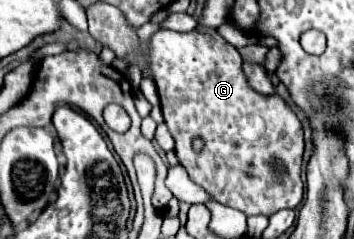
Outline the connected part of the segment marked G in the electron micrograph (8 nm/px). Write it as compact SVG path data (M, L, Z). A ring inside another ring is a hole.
M196 27L188 33L178 33L178 31L170 31L170 29L158 29L154 35L152 35L152 45L150 45L150 69L152 69L152 75L154 75L154 81L156 81L156 87L158 87L158 95L160 95L160 105L162 105L162 113L164 113L164 123L168 125L174 141L176 141L176 147L174 147L174 153L178 157L178 163L186 169L190 181L194 181L196 185L200 185L214 201L222 203L222 205L228 205L228 207L234 207L238 211L242 211L246 217L250 215L272 215L280 209L294 209L300 201L302 201L302 181L300 181L300 165L302 165L302 151L304 151L304 137L302 137L302 127L300 127L300 121L298 117L294 115L294 111L278 97L278 95L270 95L270 97L264 97L264 95L258 95L254 93L254 89L250 89L244 73L242 73L242 59L240 59L240 53L236 51L236 47L232 47L228 41L224 41L216 29L210 29L210 27ZM194 137L200 137L206 147L202 153L196 153L190 145L192 145L192 139Z

